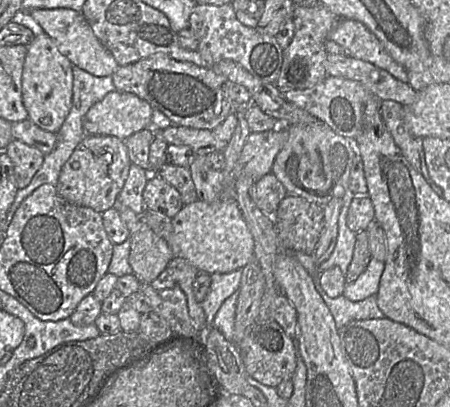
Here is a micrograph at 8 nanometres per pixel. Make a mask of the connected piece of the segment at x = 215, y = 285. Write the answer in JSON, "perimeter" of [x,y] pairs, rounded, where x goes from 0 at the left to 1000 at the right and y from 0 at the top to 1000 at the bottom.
{"perimeter":[[[538,661],[509,671],[467,673],[469,698],[462,722],[444,744],[458,776],[462,803],[471,801],[478,771],[493,744],[518,720],[531,713],[538,681]]]}

